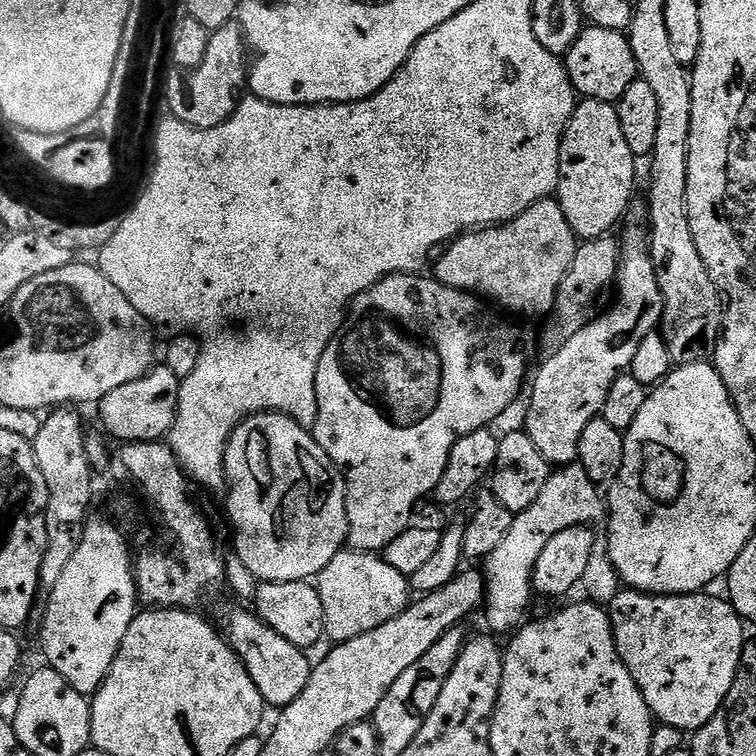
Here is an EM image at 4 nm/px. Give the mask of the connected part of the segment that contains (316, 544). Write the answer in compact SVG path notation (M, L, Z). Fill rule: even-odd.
M255 412L241 421L233 430L228 444L224 447L224 480L228 488L228 520L232 523L232 532L236 535L235 555L239 556L246 568L257 578L257 581L269 584L270 582L298 582L311 581L320 575L326 566L330 566L339 552L345 551L348 544L348 493L343 475L332 464L332 460L325 454L324 448L318 446L315 435L309 429L298 426L286 414L281 412Z

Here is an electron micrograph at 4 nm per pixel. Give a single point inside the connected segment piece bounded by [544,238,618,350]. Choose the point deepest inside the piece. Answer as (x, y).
(595, 263)

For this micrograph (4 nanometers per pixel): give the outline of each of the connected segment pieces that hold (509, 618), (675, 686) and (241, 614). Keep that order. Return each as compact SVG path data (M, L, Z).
M579 463L560 466L549 475L546 486L542 486L542 494L538 494L534 506L526 506L526 510L515 513L510 530L506 530L506 538L502 538L502 546L494 550L483 561L484 602L482 613L484 620L493 628L491 631L512 634L525 623L529 615L528 603L534 599L532 575L542 550L546 550L550 538L554 534L562 534L570 526L596 526L606 516L606 500L598 489L597 481L591 480L586 470Z
M622 590L610 605L616 649L626 670L630 670L630 678L634 678L642 698L646 698L646 706L661 725L677 728L685 734L706 726L724 703L730 686L736 680L746 639L745 621L733 610L731 603L708 595L691 592L685 596L653 596L651 592Z
M236 604L229 606L229 613L224 612L220 616L224 623L223 635L244 664L254 686L258 686L258 694L262 694L265 705L269 709L282 710L287 704L294 702L294 698L298 698L302 690L306 690L306 682L310 682L314 667L313 661L308 661L309 653L305 649L294 646L294 642L286 642L282 634L270 630L270 626L266 626L266 622L262 622L255 611L248 609L247 612L246 609L239 608L244 606Z

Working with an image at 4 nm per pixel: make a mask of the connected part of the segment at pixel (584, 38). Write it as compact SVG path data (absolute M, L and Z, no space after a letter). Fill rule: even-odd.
M588 26L562 60L573 88L581 97L590 100L606 100L615 102L622 94L626 94L626 86L638 78L634 50L630 50L630 42L625 33L618 30L606 30Z

